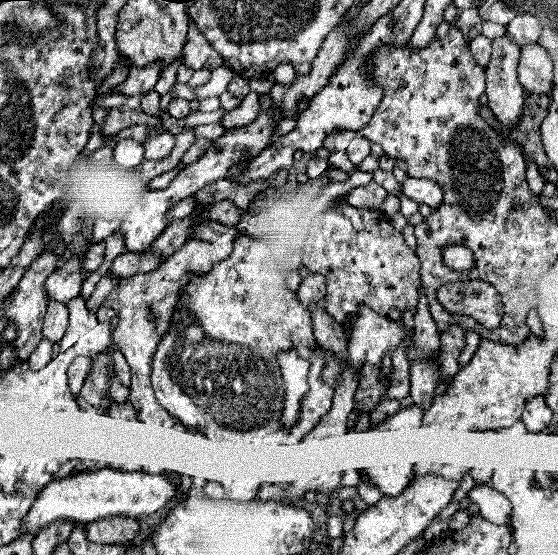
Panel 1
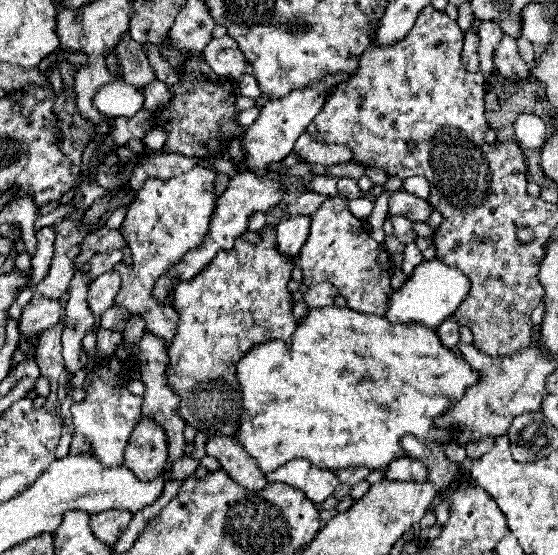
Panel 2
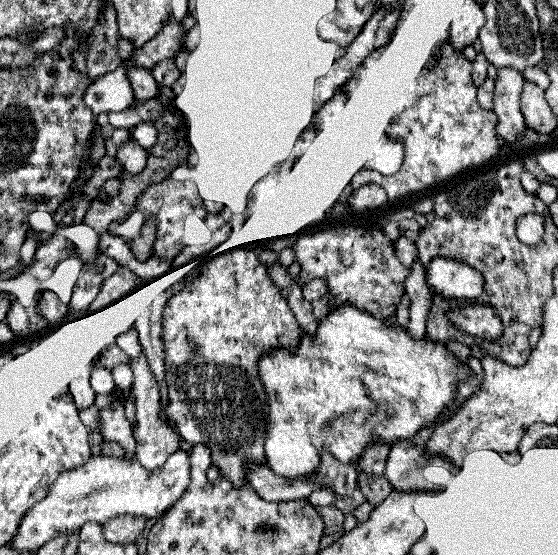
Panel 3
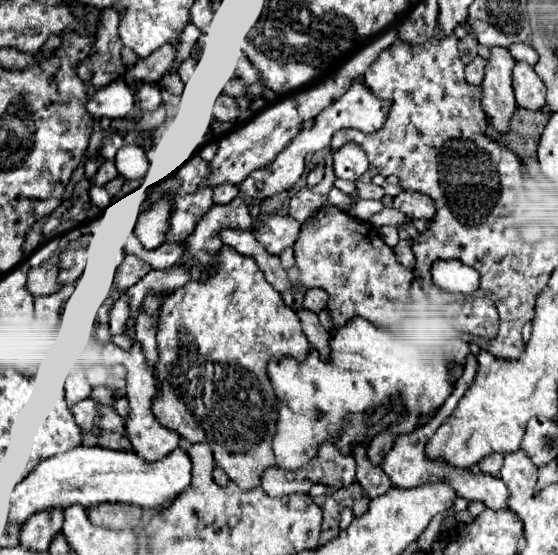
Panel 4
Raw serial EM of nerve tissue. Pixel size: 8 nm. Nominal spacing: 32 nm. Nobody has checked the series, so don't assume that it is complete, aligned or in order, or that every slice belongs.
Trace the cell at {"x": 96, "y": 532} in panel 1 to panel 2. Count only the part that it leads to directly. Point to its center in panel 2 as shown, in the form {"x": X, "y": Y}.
{"x": 108, "y": 526}

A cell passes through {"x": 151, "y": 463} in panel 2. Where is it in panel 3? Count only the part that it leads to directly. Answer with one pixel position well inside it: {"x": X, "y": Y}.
{"x": 155, "y": 443}

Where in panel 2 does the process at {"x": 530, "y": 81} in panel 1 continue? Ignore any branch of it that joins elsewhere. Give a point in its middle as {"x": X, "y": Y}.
{"x": 507, "y": 57}

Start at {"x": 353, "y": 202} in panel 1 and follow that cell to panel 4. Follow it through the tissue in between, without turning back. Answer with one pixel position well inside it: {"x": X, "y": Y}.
{"x": 362, "y": 213}

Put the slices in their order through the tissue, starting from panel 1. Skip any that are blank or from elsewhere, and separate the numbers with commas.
1, 4, 3, 2

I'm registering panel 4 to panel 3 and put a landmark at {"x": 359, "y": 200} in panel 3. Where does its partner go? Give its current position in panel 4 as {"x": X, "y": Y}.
{"x": 337, "y": 155}

